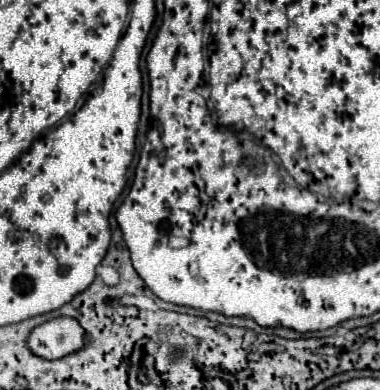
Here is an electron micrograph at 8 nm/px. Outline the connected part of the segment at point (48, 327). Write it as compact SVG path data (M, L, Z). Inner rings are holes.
M54 318L32 330L28 336L30 350L46 360L62 358L70 352L76 352L84 342L84 330L74 318Z

